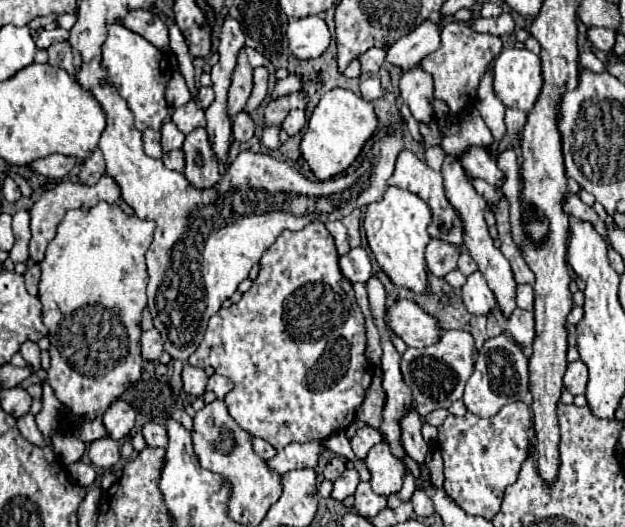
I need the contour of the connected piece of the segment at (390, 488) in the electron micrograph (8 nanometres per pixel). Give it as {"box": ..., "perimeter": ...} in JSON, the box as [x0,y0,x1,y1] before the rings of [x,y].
{"box":[364,442,406,496],"perimeter":[[[386,442],[372,446],[368,456],[364,458],[364,462],[372,474],[370,484],[372,484],[372,490],[376,494],[388,496],[392,492],[400,492],[406,466],[398,458],[392,456]]]}

